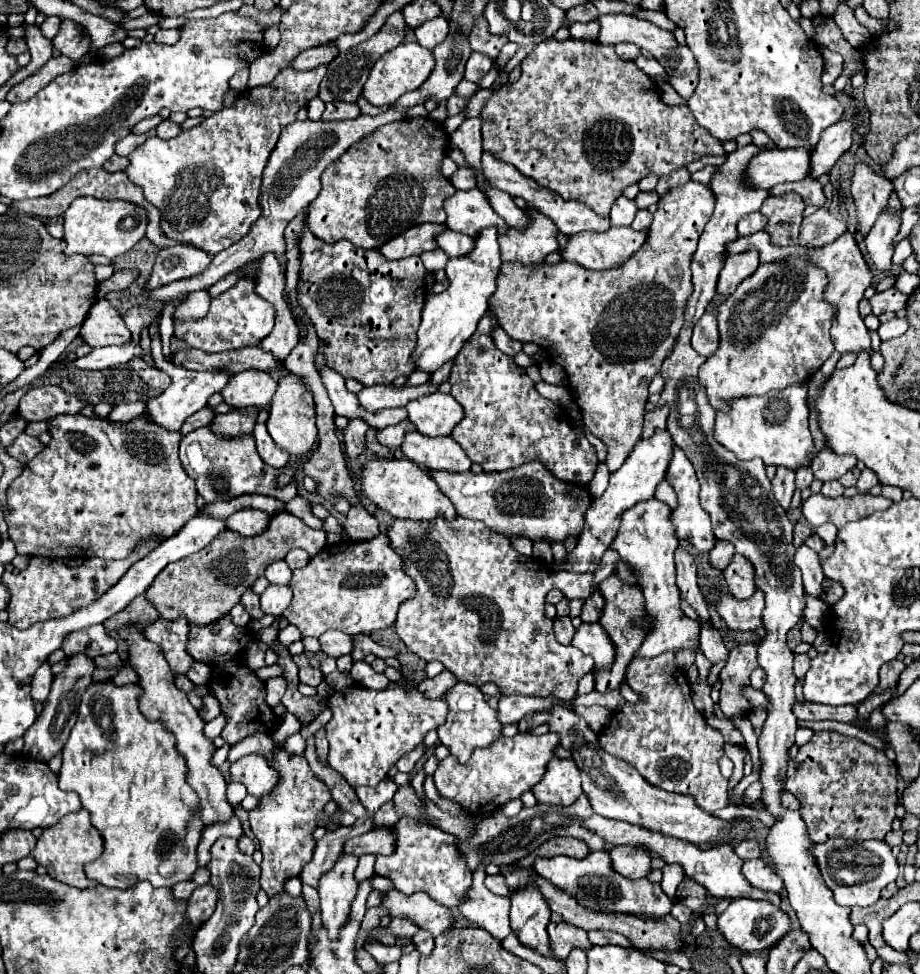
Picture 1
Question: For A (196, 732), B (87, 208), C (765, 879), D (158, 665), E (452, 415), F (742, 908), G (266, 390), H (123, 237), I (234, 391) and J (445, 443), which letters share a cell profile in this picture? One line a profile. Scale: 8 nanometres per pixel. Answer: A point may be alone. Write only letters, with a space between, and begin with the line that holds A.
A D
B H
C
E
F
G I
J

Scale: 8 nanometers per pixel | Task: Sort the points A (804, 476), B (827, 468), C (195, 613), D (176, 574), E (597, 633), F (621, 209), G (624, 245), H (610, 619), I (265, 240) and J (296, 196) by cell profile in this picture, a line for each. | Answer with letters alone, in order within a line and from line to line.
A
B
C D
E
F
G
H
I J

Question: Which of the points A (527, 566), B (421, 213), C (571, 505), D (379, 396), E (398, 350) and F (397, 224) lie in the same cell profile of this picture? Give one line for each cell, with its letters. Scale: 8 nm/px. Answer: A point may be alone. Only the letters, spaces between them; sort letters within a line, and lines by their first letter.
A
B F
C
D
E

